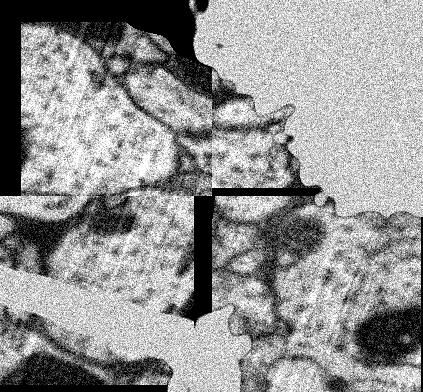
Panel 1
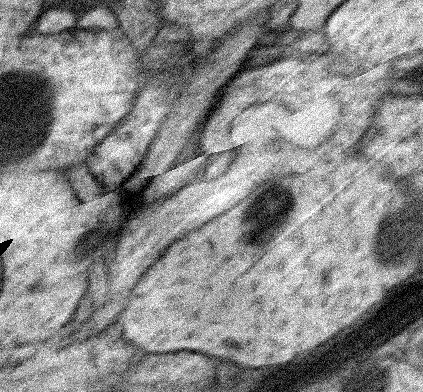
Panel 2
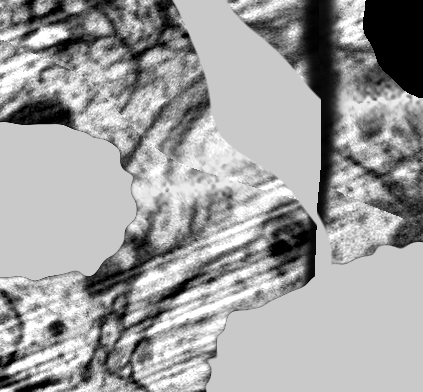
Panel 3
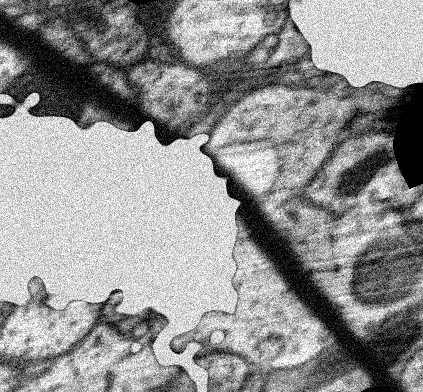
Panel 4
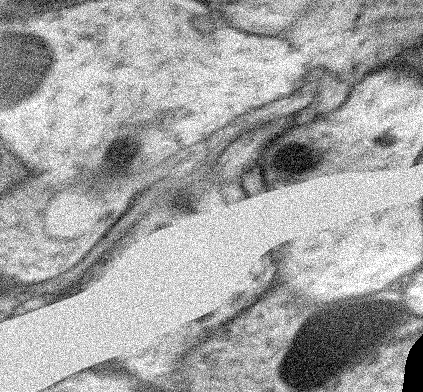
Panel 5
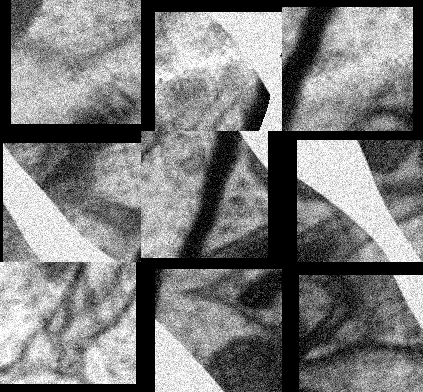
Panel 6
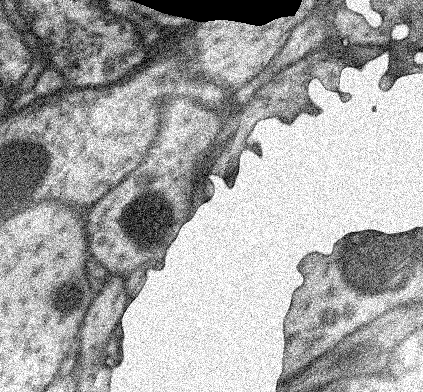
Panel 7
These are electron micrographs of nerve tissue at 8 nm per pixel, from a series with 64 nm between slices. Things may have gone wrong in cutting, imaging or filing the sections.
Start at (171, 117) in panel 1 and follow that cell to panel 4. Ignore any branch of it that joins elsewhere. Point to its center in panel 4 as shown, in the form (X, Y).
(213, 383)

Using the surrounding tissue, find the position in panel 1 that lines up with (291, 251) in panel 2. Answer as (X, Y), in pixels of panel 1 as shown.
(389, 291)

